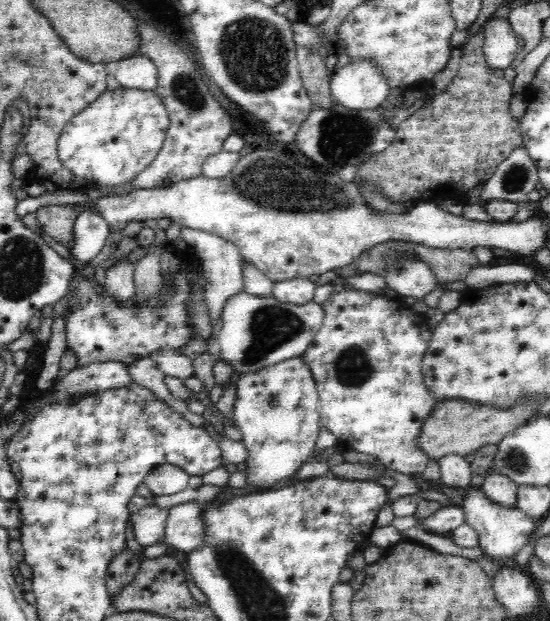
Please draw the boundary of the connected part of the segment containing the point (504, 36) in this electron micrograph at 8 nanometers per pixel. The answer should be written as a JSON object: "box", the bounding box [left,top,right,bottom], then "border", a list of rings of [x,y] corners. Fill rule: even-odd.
{"box":[481,21,519,71],"border":[[[488,21],[481,28],[485,38],[483,53],[488,66],[496,71],[505,71],[519,52],[510,22]]]}

